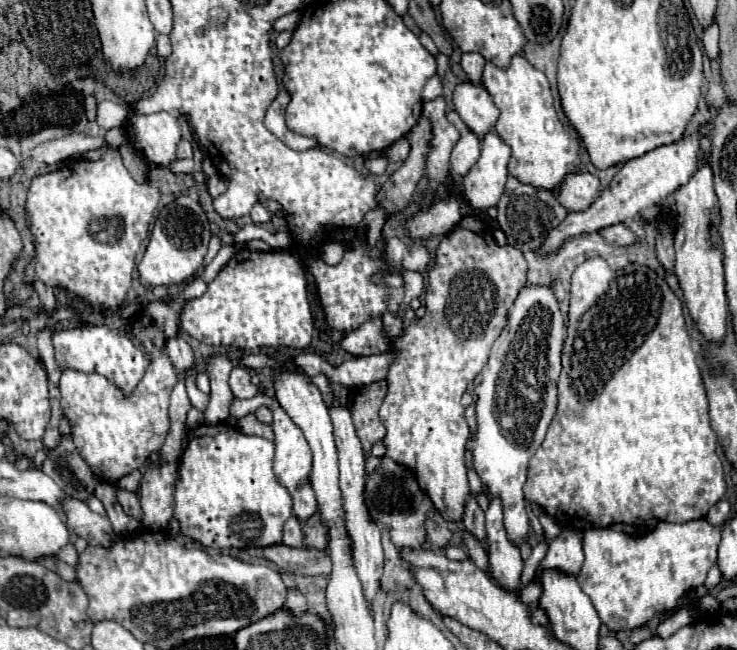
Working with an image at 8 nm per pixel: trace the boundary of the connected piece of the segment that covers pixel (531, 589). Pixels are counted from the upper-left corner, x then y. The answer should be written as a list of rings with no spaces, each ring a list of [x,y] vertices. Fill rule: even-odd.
[[[533,578],[531,584],[527,584],[527,586],[521,590],[519,598],[521,598],[523,604],[535,604],[535,602],[539,600],[539,594],[541,594],[541,592],[543,592],[543,590],[539,590],[539,582],[535,582],[535,578]]]

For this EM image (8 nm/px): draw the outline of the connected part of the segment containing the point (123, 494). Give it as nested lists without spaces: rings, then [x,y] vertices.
[[[113,484],[113,490],[115,490],[115,496],[119,500],[119,504],[123,506],[123,510],[133,516],[135,520],[141,520],[143,512],[141,512],[141,506],[139,506],[139,496],[135,492],[127,492],[127,490],[121,490],[117,484]]]

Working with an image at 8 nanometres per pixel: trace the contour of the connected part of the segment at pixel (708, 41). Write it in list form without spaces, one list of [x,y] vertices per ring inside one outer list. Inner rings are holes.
[[[711,24],[705,30],[705,36],[703,36],[703,46],[705,46],[705,52],[707,52],[709,60],[717,60],[719,58],[717,40],[719,40],[719,28],[717,28],[717,24]]]

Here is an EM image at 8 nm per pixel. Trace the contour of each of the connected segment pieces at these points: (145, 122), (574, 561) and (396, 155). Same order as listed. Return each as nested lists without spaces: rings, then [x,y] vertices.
[[[157,112],[149,116],[133,114],[131,142],[147,156],[149,162],[169,166],[177,160],[177,144],[181,140],[181,126],[169,112]]]
[[[563,530],[551,544],[549,544],[549,550],[545,554],[545,558],[539,562],[539,568],[537,568],[537,574],[539,570],[563,570],[565,574],[579,574],[581,570],[581,564],[583,564],[583,548],[581,548],[581,532],[567,532]]]
[[[401,138],[399,142],[395,142],[389,150],[387,150],[387,158],[391,162],[397,162],[397,160],[405,160],[409,154],[409,142],[405,138]]]

